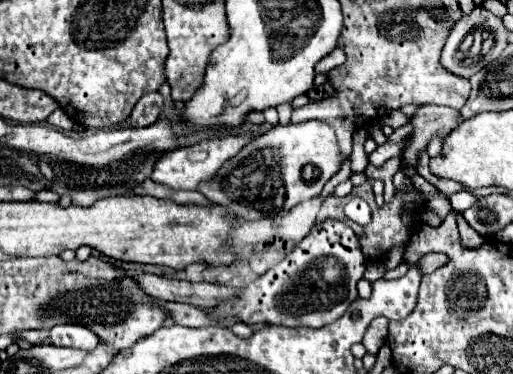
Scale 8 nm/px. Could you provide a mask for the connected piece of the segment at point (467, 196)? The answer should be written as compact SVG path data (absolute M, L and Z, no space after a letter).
M462 187L460 191L456 191L454 195L450 195L450 203L452 203L452 209L454 211L458 211L458 213L464 213L470 205L474 205L478 201L478 197L470 191L470 189L466 189L466 187Z

